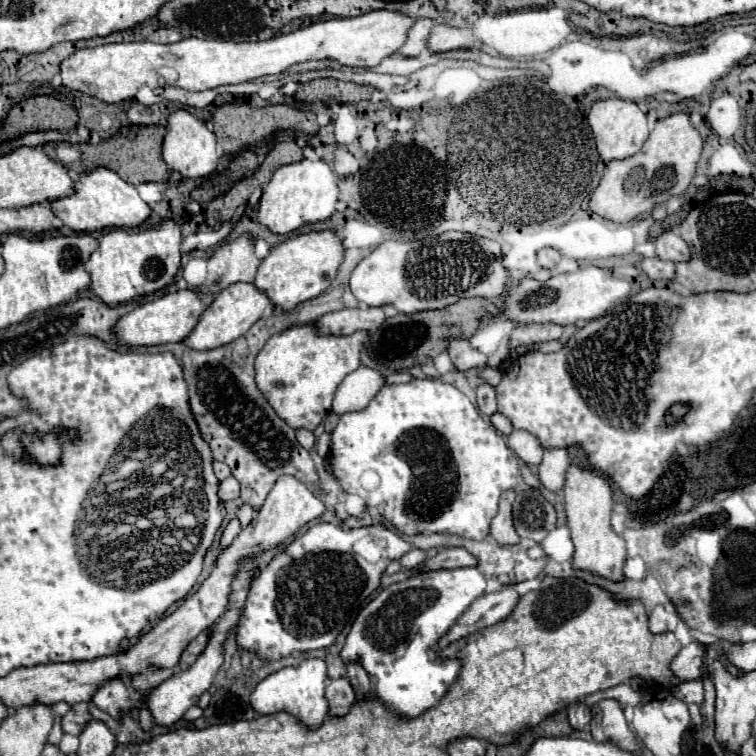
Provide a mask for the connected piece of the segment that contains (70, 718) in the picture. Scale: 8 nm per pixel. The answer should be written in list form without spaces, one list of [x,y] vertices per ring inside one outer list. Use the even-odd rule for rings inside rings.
[[[68,711],[64,717],[62,717],[62,729],[64,733],[70,733],[70,735],[80,735],[84,725],[90,721],[90,715],[84,713],[84,715],[78,715],[74,711]]]

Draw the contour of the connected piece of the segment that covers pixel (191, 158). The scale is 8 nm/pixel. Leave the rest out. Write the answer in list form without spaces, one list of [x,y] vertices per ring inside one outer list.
[[[182,109],[174,111],[168,117],[168,133],[164,137],[162,157],[172,171],[178,171],[186,179],[200,179],[200,177],[212,175],[216,171],[216,165],[220,159],[218,149],[216,149],[216,137],[206,127],[206,123]]]

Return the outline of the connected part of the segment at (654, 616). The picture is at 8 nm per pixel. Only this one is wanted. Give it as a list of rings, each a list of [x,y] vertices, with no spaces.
[[[658,605],[652,613],[650,613],[650,623],[648,629],[652,633],[666,633],[666,631],[674,631],[678,623],[678,615],[670,615],[670,611],[662,605]]]

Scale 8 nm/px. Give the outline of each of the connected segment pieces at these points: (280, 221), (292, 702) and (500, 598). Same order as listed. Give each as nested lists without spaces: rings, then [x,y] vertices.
[[[300,161],[280,167],[270,183],[264,185],[258,203],[258,223],[268,227],[272,233],[288,235],[304,225],[326,221],[334,215],[338,201],[338,177],[324,161]]]
[[[304,659],[298,665],[284,667],[266,679],[262,679],[250,695],[250,705],[260,715],[272,715],[286,711],[298,721],[302,721],[308,729],[318,729],[328,713],[328,701],[324,699],[328,677],[326,677],[326,663],[322,659]]]
[[[506,585],[500,591],[484,593],[480,599],[476,599],[468,607],[468,611],[464,611],[464,615],[458,619],[456,627],[452,627],[452,631],[440,641],[440,649],[452,641],[466,637],[468,633],[474,633],[482,627],[504,621],[512,613],[512,609],[516,607],[518,599],[520,599],[520,595],[514,589],[514,585]]]

